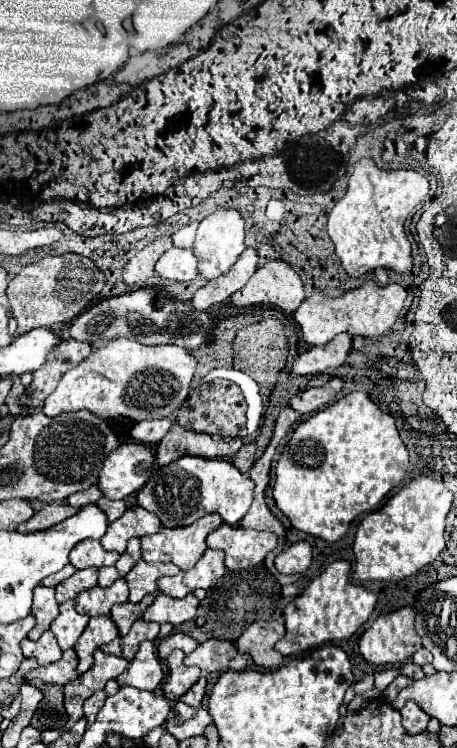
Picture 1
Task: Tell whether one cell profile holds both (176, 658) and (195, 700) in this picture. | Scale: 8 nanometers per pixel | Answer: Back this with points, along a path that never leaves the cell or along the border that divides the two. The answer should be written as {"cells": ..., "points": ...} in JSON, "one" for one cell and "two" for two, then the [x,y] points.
{"cells":"two","points":[[180,700],[180,697],[192,688],[192,685],[201,677],[202,673]]}

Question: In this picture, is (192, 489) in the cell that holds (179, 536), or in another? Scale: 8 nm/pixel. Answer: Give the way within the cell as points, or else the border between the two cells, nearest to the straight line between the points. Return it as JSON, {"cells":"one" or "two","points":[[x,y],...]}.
{"cells":"two","points":[[163,526],[174,528],[192,525],[192,523],[210,513],[220,514],[223,522]]}

